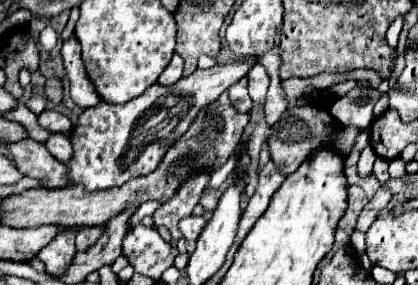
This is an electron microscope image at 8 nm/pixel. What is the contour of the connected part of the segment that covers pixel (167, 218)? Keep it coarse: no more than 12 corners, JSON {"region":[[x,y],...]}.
{"region":[[208,174],[186,178],[178,194],[152,216],[154,224],[166,226],[180,240],[178,222],[192,214]]}

